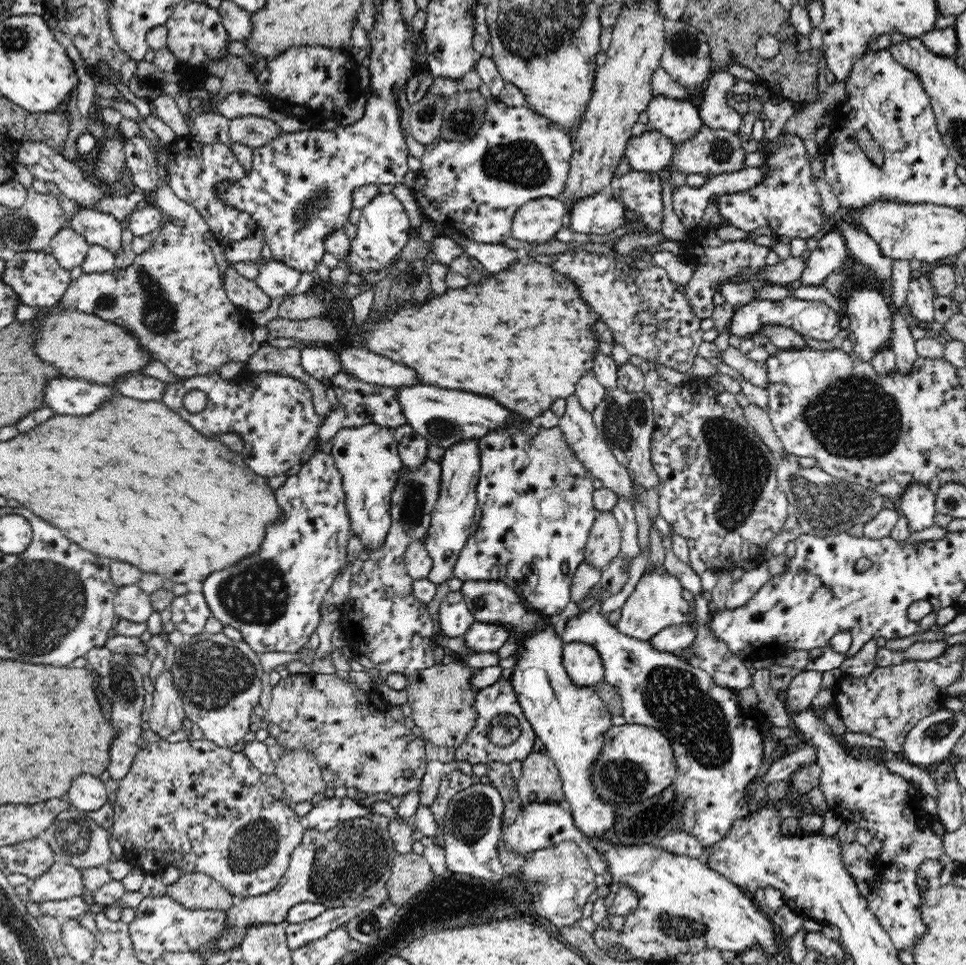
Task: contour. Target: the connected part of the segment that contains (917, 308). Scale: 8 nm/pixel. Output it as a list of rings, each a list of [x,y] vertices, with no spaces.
[[[919,275],[916,280],[911,280],[906,301],[909,315],[918,322],[934,321],[935,308],[933,300],[937,296],[928,277]]]

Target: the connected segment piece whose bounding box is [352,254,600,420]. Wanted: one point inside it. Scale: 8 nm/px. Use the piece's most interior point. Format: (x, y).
(523, 336)

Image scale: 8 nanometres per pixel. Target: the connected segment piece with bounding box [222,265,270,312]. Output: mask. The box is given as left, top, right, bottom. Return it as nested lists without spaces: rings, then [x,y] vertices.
[[[233,265],[226,269],[222,280],[230,302],[248,312],[261,312],[268,308],[270,297],[256,285],[254,279],[246,279]]]

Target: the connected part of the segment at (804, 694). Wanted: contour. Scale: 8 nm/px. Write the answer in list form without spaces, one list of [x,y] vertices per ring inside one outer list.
[[[804,668],[800,674],[796,674],[786,691],[785,709],[788,709],[788,714],[811,709],[812,700],[821,690],[821,682],[822,672],[816,669],[806,670]]]

